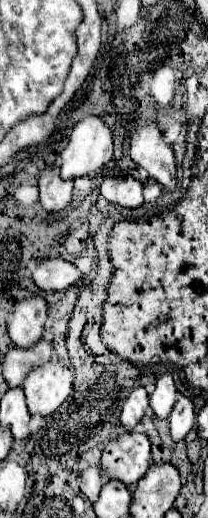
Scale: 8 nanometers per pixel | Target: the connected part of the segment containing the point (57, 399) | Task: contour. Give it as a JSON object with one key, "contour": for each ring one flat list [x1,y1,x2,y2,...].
{"contour":[[53,357,47,367,35,367,35,371,31,371,23,383,29,413,39,413,43,417,53,415,71,395,71,387,73,375,59,363,59,359]]}

